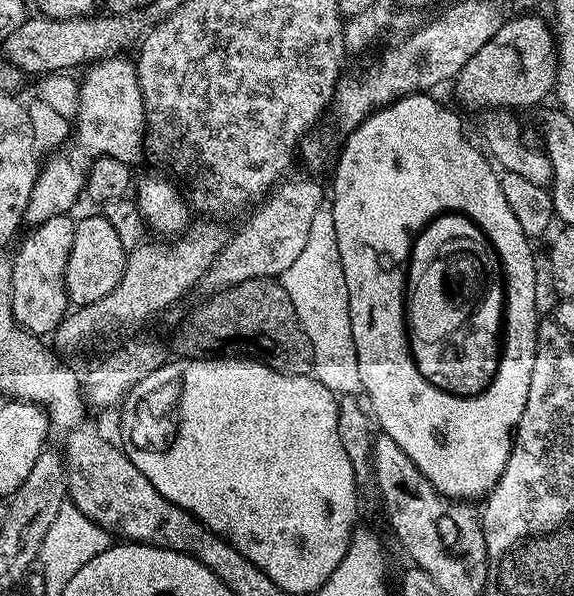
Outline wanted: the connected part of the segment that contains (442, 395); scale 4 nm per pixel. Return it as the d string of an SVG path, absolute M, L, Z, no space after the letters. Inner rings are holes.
M419 92L417 94L405 94L403 98L397 98L389 106L384 106L380 110L375 110L368 115L362 123L345 135L346 143L342 146L342 155L338 158L338 167L334 170L334 203L332 209L336 220L336 240L340 248L340 264L344 272L344 284L348 284L348 296L350 297L350 312L352 337L355 341L356 360L359 361L360 380L363 382L365 401L368 403L369 413L376 423L377 429L388 435L424 472L424 476L435 488L444 496L457 498L459 500L478 500L485 499L492 487L500 480L504 468L508 464L510 455L510 445L514 442L514 430L518 427L520 416L524 416L524 404L528 404L528 384L532 384L532 364L536 356L538 347L538 324L540 313L538 314L538 274L534 271L534 254L530 251L532 246L531 239L527 238L521 228L519 220L508 206L508 201L504 198L501 191L500 174L492 165L491 159L487 157L481 149L477 150L472 143L466 139L466 134L462 131L462 122L446 106L441 106L436 99L430 98L429 93ZM445 210L455 210L458 214L467 214L469 221L482 229L483 234L490 243L494 245L494 251L498 253L499 260L502 261L502 277L504 279L504 345L498 359L498 371L488 389L481 394L475 394L473 398L460 398L456 394L449 394L446 390L441 390L432 385L420 372L416 360L410 351L410 340L408 337L408 323L404 313L404 291L408 286L408 263L410 255L416 245L416 239L422 231L435 221Z

